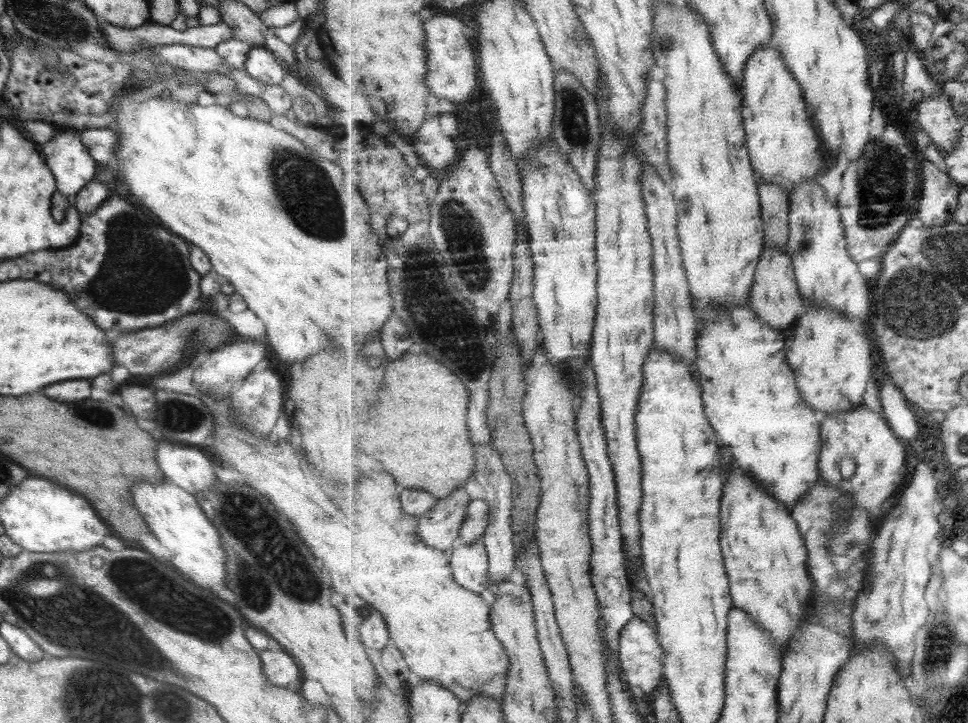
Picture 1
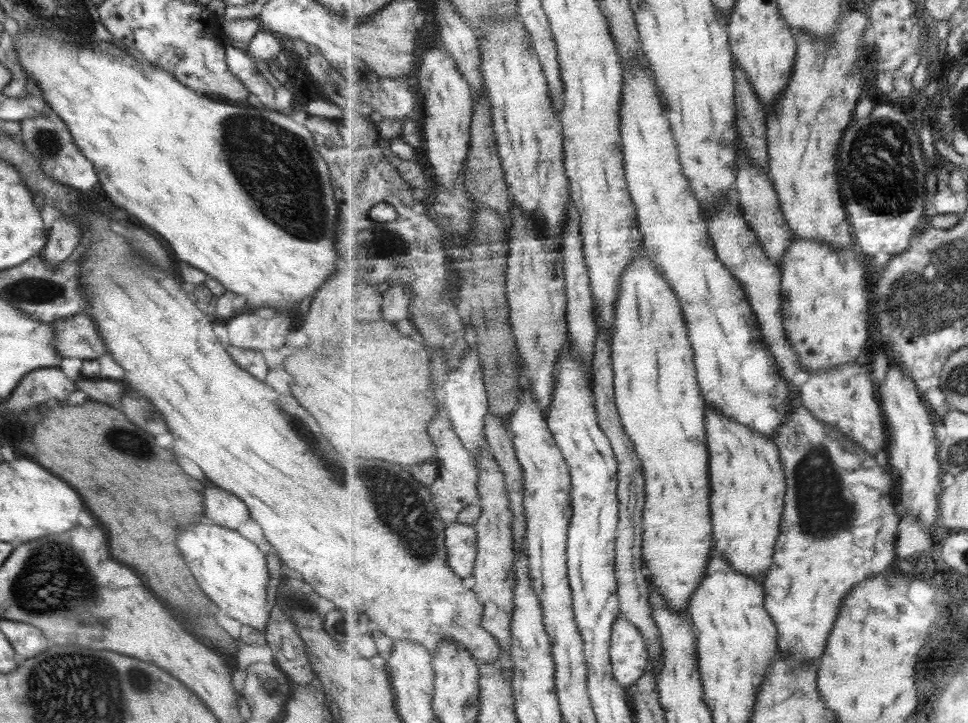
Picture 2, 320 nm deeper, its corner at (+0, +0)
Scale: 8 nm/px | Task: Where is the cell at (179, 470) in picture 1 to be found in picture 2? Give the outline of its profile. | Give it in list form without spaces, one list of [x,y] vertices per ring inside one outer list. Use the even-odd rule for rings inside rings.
[[[207,488],[202,498],[204,517],[223,528],[236,530],[249,518],[247,508],[230,492],[223,492],[219,488]]]

